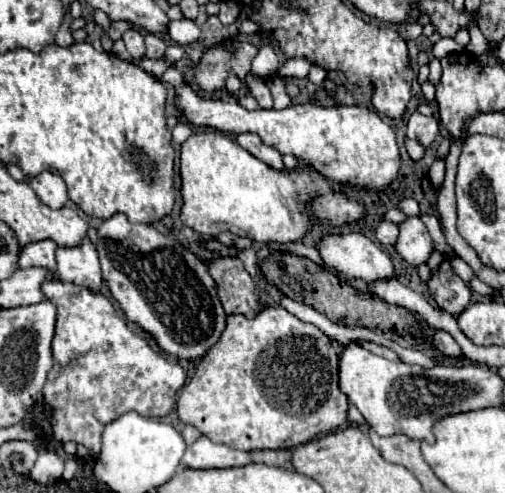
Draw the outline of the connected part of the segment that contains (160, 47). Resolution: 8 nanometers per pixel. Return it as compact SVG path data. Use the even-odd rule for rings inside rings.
M143 33L143 39L145 39L145 47L147 47L147 57L161 59L165 53L165 41L155 33Z

